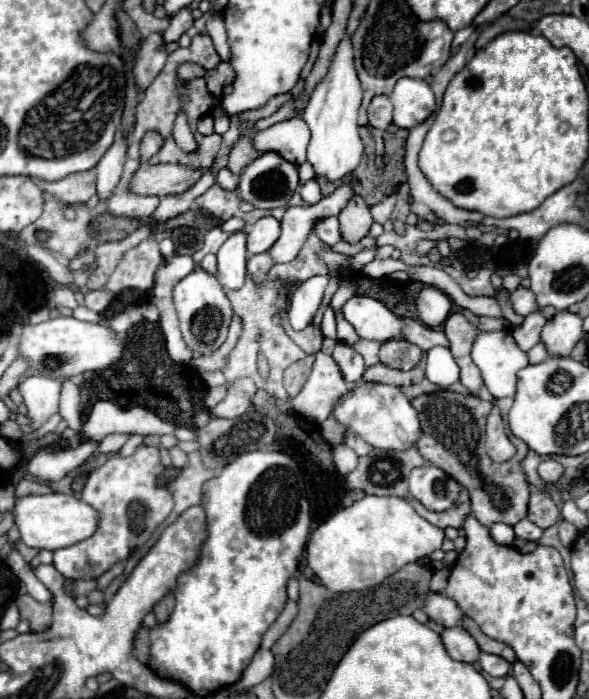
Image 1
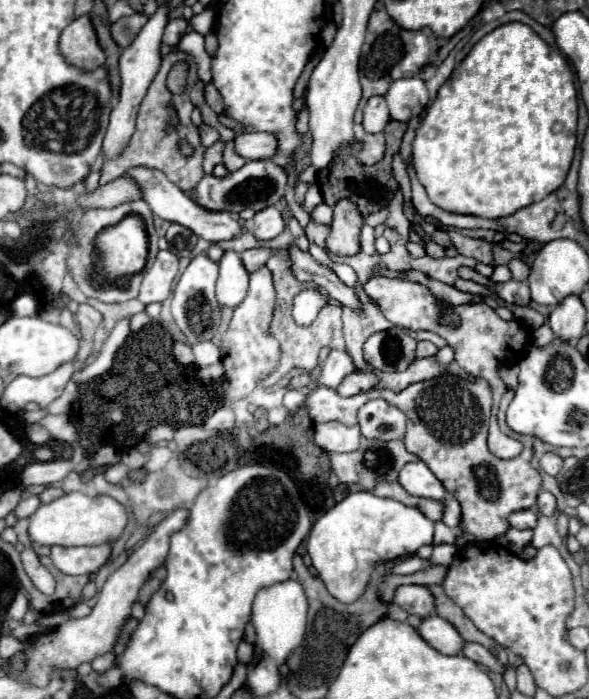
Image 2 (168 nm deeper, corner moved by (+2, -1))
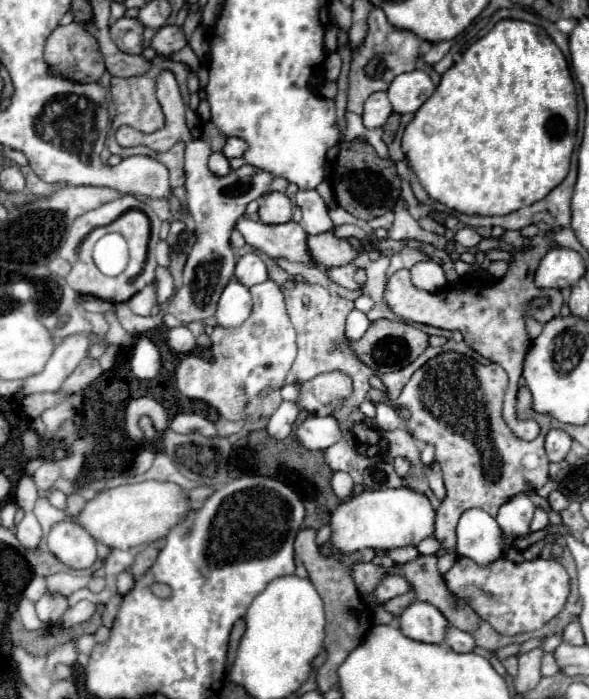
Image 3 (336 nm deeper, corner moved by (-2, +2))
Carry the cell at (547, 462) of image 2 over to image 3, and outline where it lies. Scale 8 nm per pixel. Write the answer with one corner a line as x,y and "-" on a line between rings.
550,429
546,435
546,453
550,461
566,459
572,445
572,437
564,429

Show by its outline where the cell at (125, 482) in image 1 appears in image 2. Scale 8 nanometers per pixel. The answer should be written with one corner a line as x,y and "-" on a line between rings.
114,542
98,544
98,546
80,546
80,548
52,546
50,558
54,566
64,574
86,576
86,574
94,574
104,566
112,548
114,548

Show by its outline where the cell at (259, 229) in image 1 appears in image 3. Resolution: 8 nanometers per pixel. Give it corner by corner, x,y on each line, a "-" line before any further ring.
270,191
264,195
258,213
264,223
286,223
292,219
292,201
286,193

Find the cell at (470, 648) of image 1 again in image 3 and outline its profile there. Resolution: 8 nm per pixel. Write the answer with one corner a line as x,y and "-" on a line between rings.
414,601
400,613
400,631
416,641
442,643
448,621
446,617
428,603

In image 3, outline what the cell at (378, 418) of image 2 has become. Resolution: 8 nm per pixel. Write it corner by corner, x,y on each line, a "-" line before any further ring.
382,403
382,405
376,405
376,423
378,427
386,429
386,431
392,431
392,429
398,429
402,425
398,413
394,411
394,407

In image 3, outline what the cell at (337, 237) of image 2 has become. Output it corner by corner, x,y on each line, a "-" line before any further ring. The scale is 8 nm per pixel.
332,231
320,235
308,235
306,241
308,241
308,253
312,253
312,261
316,261
314,267
322,271
342,267
358,255
358,251
346,239
334,237

